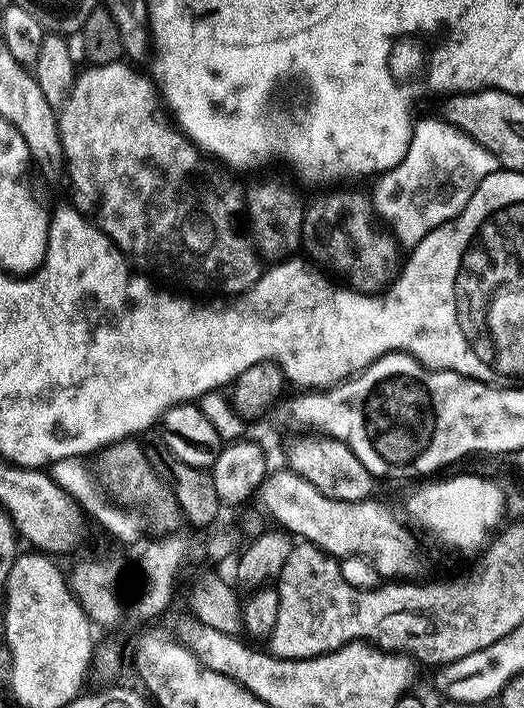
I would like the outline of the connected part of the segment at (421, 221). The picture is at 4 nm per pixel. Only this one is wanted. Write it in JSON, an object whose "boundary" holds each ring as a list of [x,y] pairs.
{"boundary":[[[443,118],[437,120],[424,120],[415,125],[412,141],[408,152],[398,162],[396,168],[383,173],[375,181],[376,189],[370,192],[370,204],[375,215],[380,216],[388,223],[387,231],[394,237],[397,245],[405,249],[412,249],[415,244],[422,242],[426,234],[430,234],[438,226],[442,226],[447,220],[452,220],[470,202],[474,190],[490,174],[498,171],[498,163],[490,150],[483,148],[473,137],[468,136],[460,128],[448,123]]]}

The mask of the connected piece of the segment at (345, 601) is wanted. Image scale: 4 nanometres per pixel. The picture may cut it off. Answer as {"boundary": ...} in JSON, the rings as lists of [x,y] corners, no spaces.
{"boundary":[[[307,542],[293,543],[290,558],[286,558],[286,566],[282,566],[278,581],[278,622],[270,637],[270,651],[281,660],[308,660],[311,656],[321,656],[327,652],[338,650],[343,644],[368,642],[368,632],[376,632],[376,596],[380,596],[375,588],[358,589],[346,582],[340,569],[341,561],[322,551],[316,544]]]}

